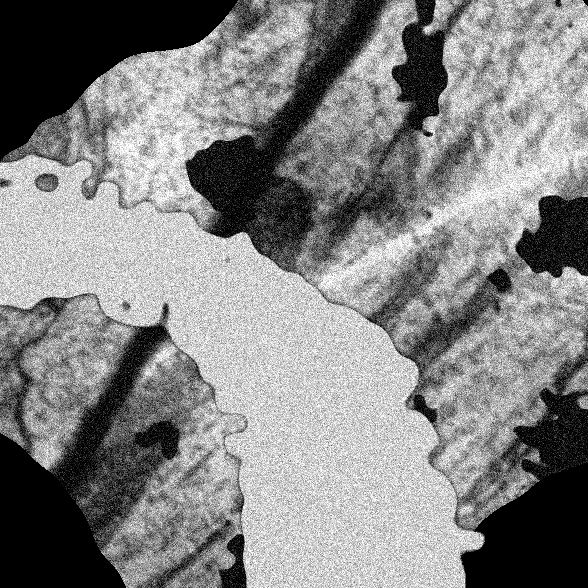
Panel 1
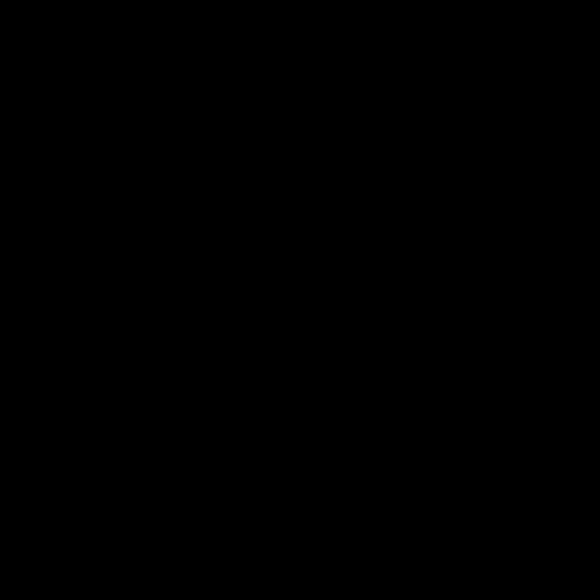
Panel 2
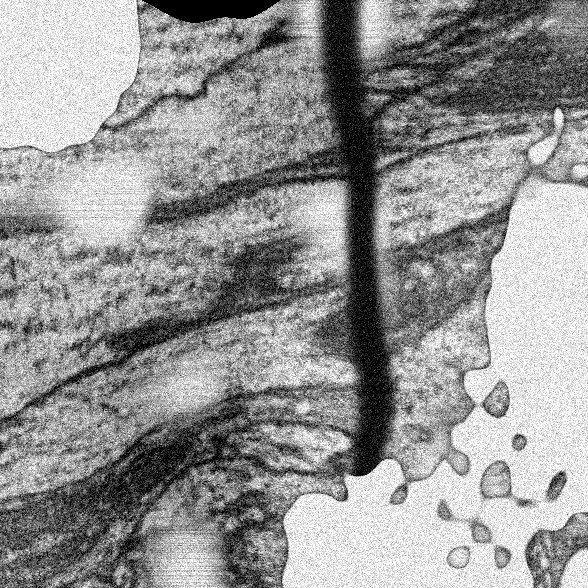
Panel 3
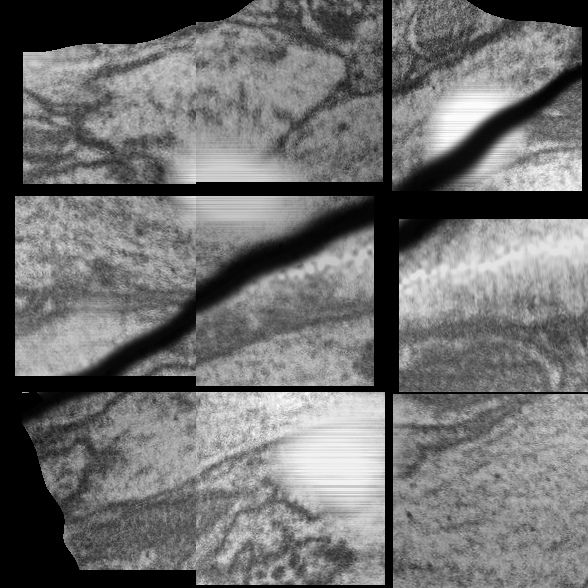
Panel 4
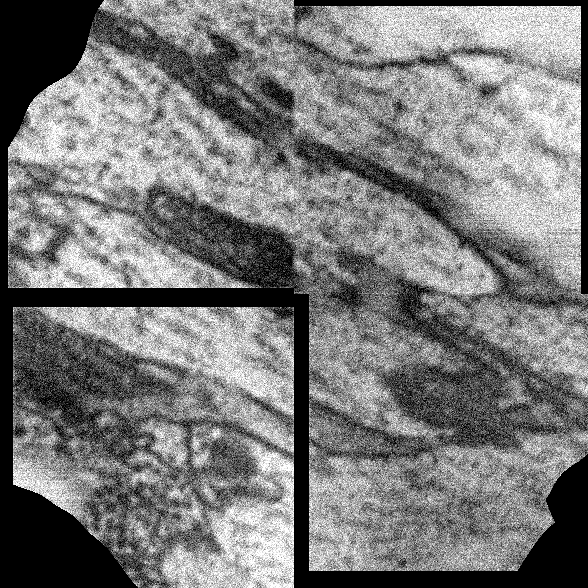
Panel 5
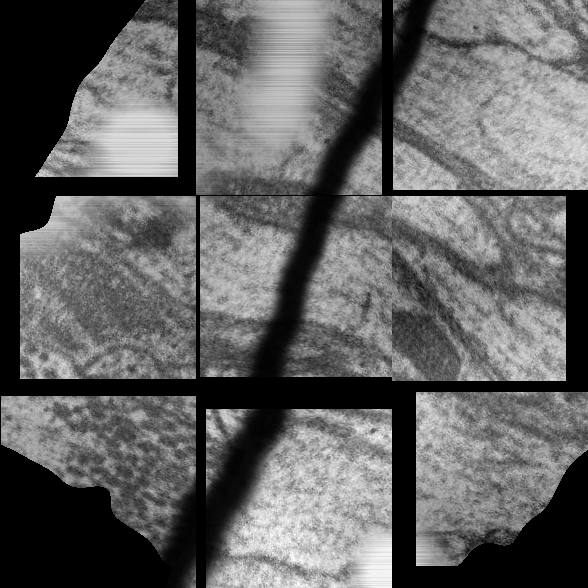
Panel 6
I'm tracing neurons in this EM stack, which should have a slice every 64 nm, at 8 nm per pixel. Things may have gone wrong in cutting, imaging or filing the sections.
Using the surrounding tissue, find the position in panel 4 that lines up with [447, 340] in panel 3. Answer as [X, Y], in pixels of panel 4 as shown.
[555, 404]

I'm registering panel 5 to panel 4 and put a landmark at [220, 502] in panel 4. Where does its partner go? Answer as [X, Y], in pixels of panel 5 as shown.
[149, 392]

